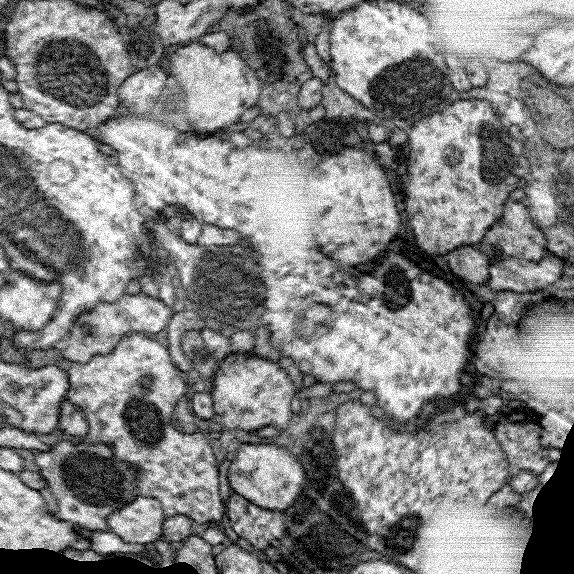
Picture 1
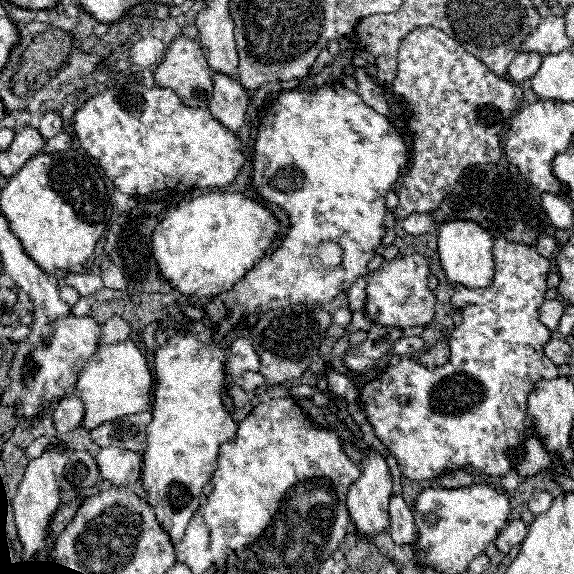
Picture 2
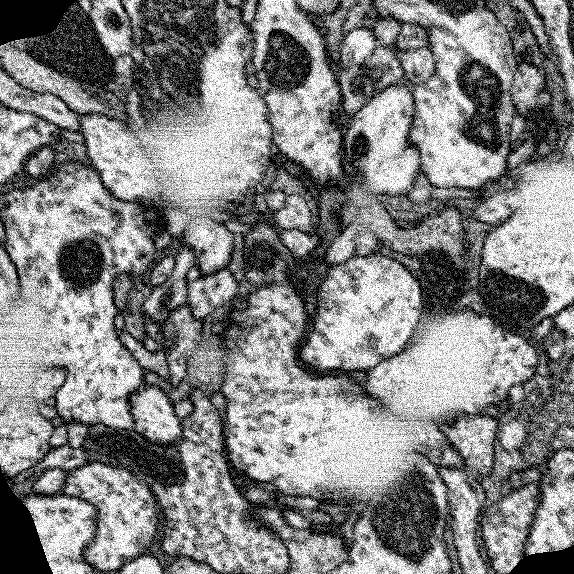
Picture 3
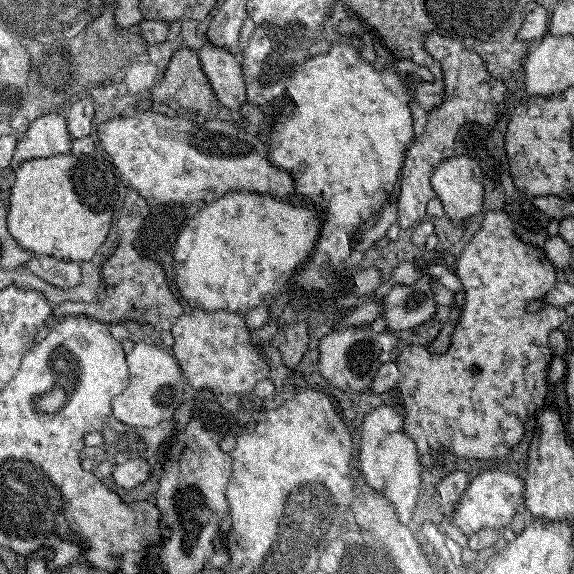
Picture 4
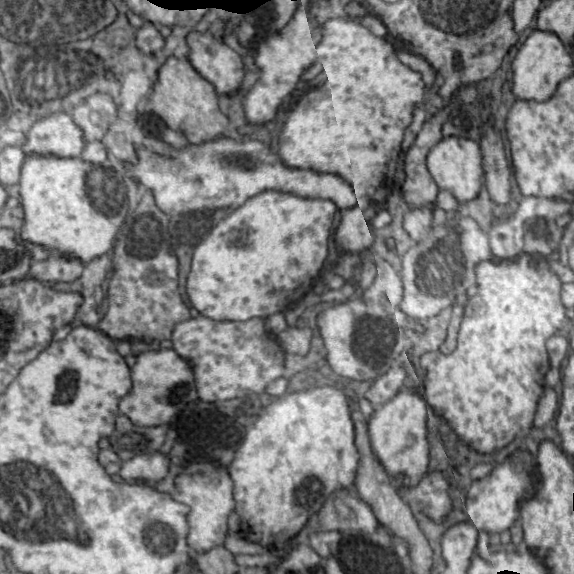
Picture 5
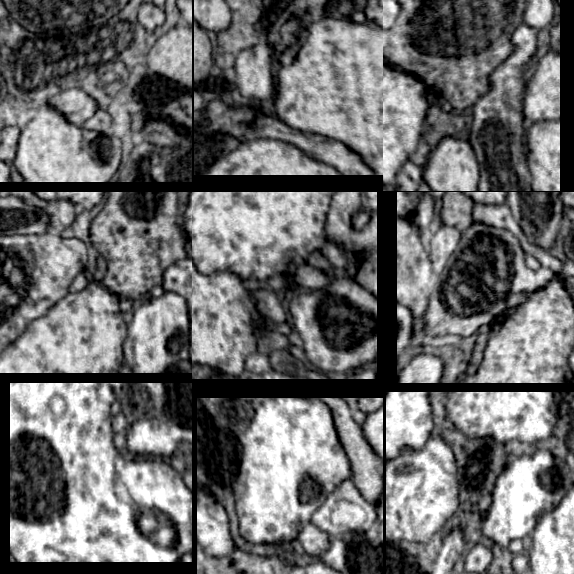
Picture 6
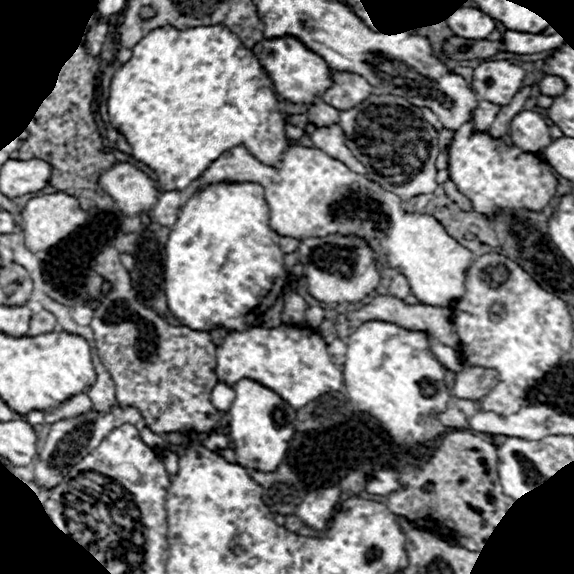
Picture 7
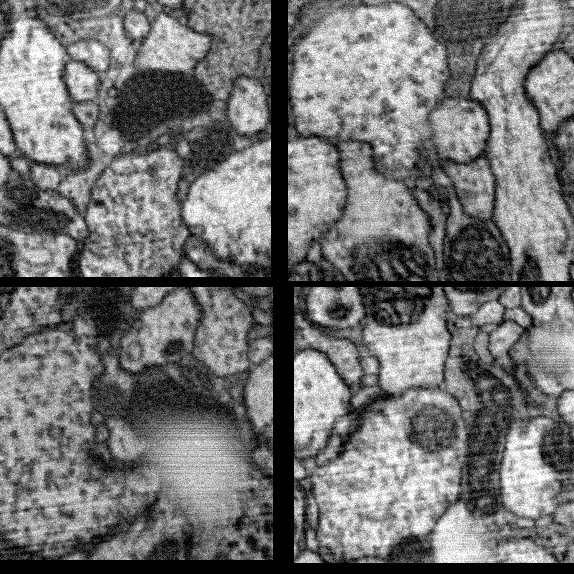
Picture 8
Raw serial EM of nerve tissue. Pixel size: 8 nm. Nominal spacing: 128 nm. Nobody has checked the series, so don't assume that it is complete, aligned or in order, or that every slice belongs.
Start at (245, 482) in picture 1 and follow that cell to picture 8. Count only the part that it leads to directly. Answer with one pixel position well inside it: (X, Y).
(461, 127)

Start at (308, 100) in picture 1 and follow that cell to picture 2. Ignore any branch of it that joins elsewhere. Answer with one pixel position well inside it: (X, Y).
(86, 284)

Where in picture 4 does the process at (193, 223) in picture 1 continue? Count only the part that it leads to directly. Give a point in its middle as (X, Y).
(264, 389)

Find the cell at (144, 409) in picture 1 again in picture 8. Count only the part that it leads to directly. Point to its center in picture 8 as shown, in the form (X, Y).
(507, 336)

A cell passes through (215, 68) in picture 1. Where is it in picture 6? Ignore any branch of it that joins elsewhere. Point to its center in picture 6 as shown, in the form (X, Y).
(158, 333)

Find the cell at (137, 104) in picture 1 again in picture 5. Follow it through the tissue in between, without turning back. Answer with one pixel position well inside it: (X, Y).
(142, 468)

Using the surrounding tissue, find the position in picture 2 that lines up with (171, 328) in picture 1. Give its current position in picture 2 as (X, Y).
(341, 382)

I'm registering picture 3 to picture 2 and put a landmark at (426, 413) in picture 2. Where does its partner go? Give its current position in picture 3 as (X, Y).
(104, 221)

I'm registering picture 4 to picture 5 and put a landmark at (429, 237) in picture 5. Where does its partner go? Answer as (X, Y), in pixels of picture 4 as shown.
(431, 244)

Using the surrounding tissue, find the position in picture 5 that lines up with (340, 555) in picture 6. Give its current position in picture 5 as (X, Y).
(338, 548)

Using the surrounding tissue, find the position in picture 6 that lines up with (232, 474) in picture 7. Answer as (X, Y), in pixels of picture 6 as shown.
(114, 340)

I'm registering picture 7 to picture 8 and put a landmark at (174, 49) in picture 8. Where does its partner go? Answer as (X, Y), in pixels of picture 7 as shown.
(52, 212)

